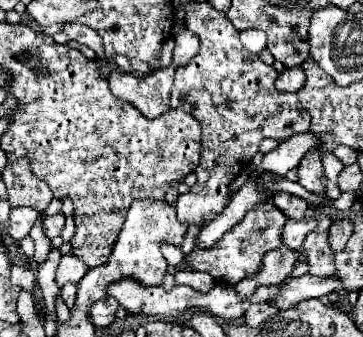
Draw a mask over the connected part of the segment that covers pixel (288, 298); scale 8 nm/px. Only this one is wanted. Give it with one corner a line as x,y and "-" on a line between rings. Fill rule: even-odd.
288,276
284,280
284,286
280,290
278,296
274,296
274,300
270,300
270,304
278,310
286,310
292,304
298,304
300,300
306,298
322,298
328,296
334,290
340,290
340,280
336,276
330,276
330,280
322,280
318,276
300,276
300,278
292,278

